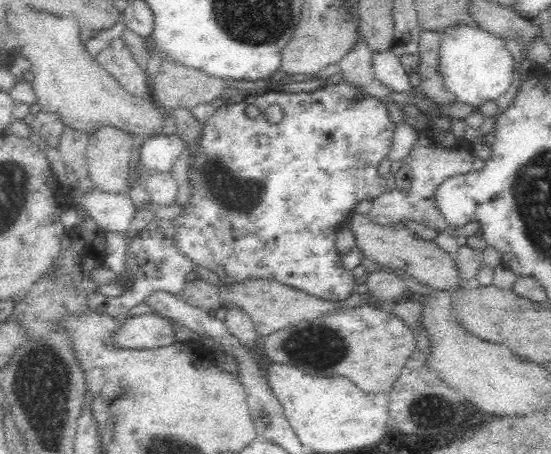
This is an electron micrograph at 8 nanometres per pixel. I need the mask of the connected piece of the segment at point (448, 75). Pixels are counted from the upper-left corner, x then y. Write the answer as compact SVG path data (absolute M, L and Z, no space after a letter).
M446 25L439 32L438 73L443 84L456 99L476 108L481 103L495 101L510 87L512 58L501 37L474 25Z

